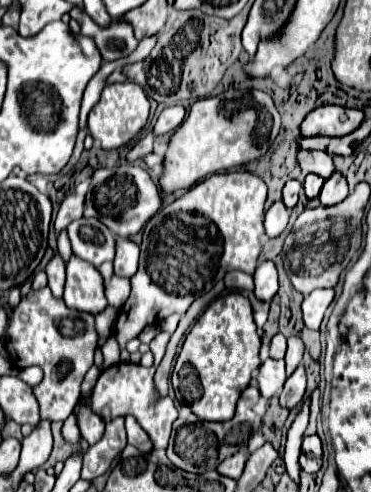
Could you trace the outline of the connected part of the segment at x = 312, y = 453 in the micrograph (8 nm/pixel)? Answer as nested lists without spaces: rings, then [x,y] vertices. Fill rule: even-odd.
[[[305,436],[303,438],[303,446],[301,446],[301,458],[299,458],[299,464],[305,472],[313,474],[321,468],[321,440],[319,436]]]

